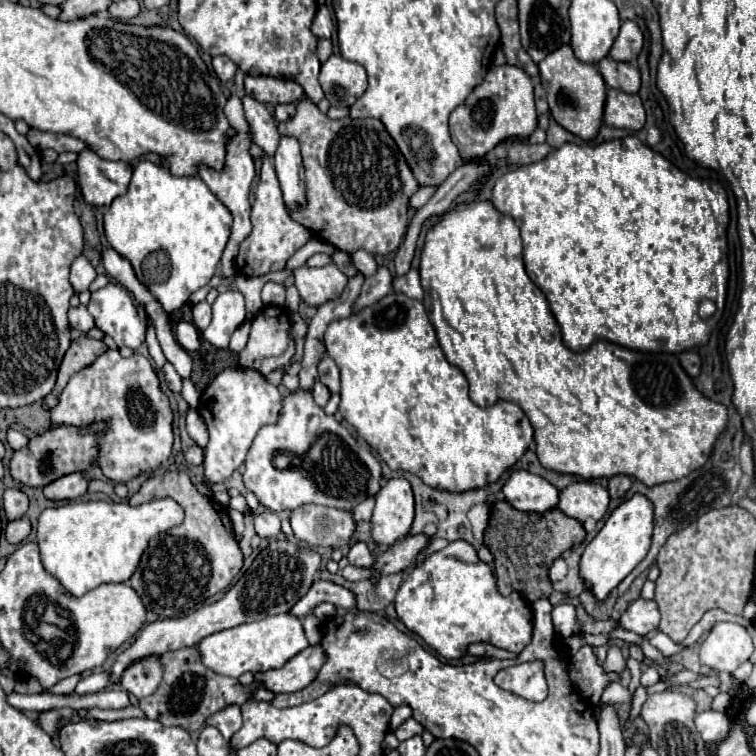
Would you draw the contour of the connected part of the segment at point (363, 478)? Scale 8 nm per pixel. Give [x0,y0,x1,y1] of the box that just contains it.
[244,389,382,513]

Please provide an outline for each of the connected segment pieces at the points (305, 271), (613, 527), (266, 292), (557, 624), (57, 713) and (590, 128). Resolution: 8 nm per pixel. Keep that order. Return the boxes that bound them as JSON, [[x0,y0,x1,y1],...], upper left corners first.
[[294,263,348,307],[580,495,654,601],[262,283,284,305],[552,603,576,639],[38,708,76,747],[538,45,606,141]]

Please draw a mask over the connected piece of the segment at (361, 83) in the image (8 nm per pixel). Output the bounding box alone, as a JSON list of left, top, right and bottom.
[320,55,368,107]

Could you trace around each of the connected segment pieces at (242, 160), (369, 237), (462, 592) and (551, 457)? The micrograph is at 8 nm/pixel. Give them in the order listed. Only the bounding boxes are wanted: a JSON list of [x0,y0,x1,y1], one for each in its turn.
[[198,97,256,275],[278,99,418,255],[394,541,532,659],[420,201,726,487]]

